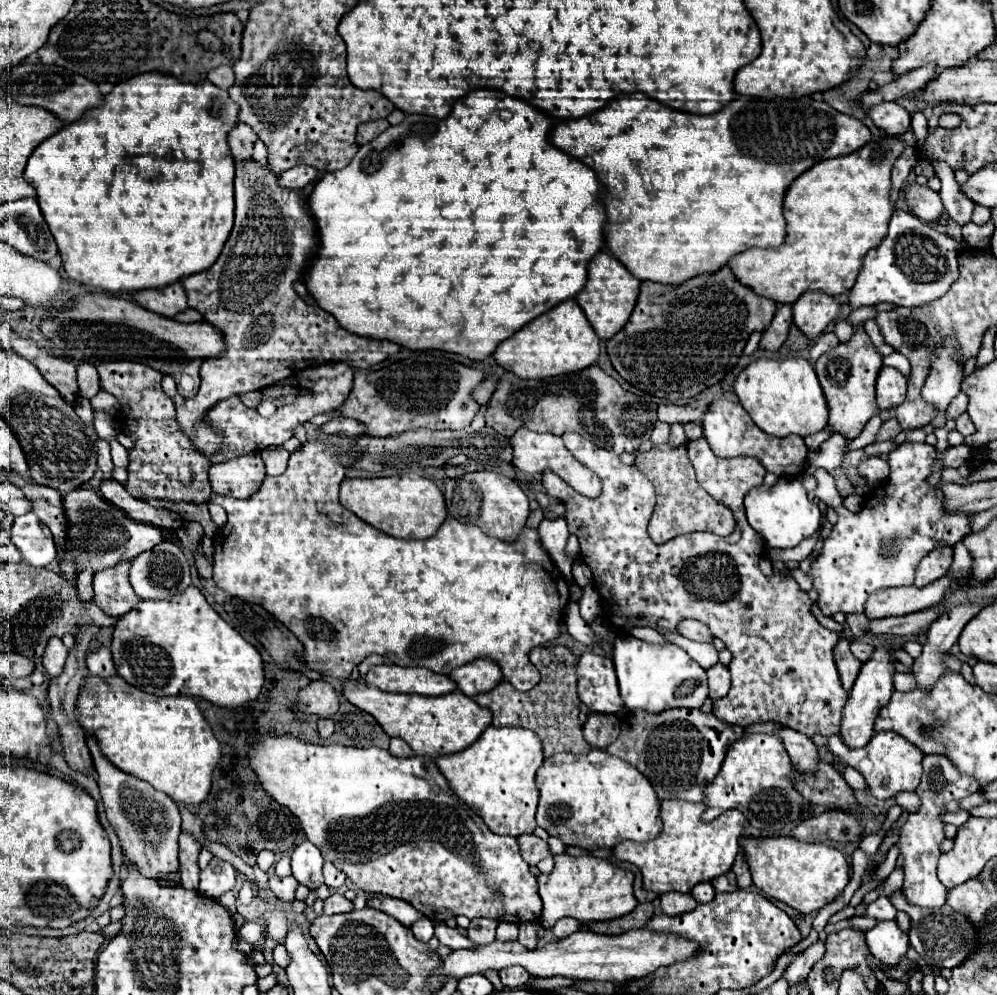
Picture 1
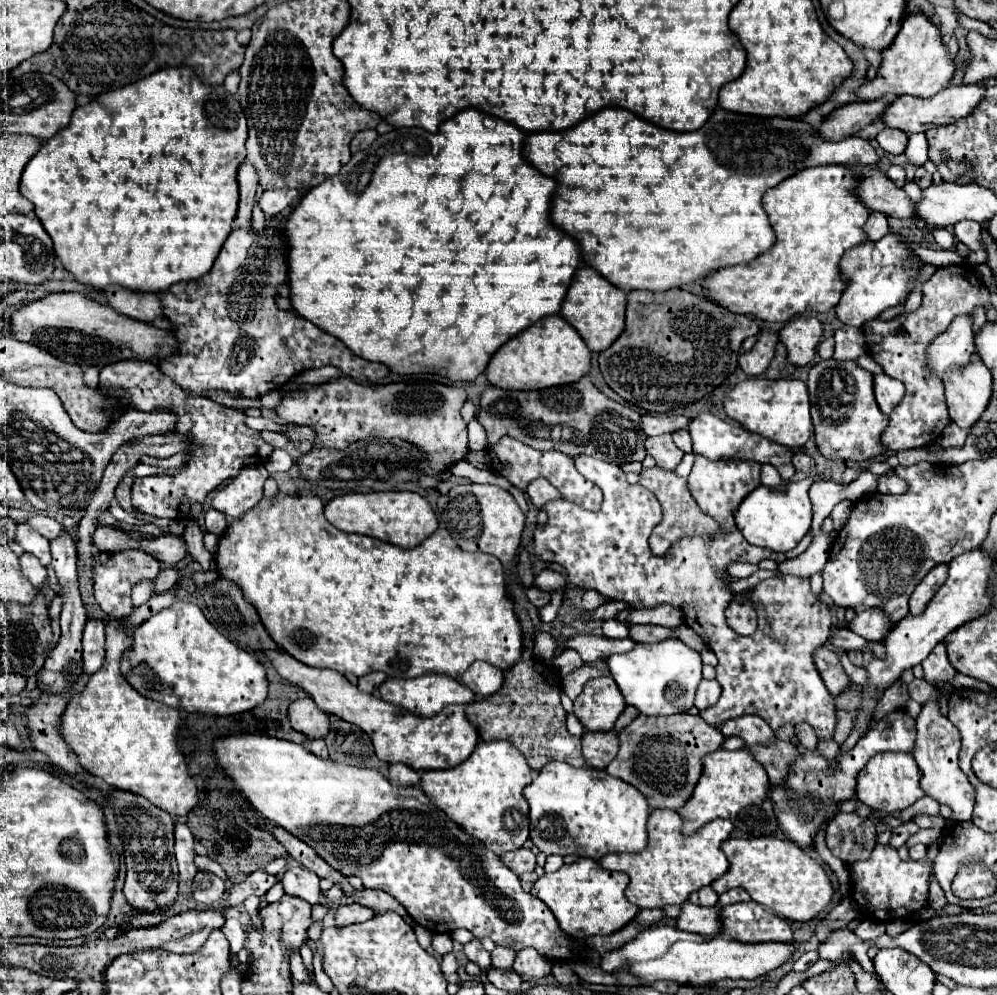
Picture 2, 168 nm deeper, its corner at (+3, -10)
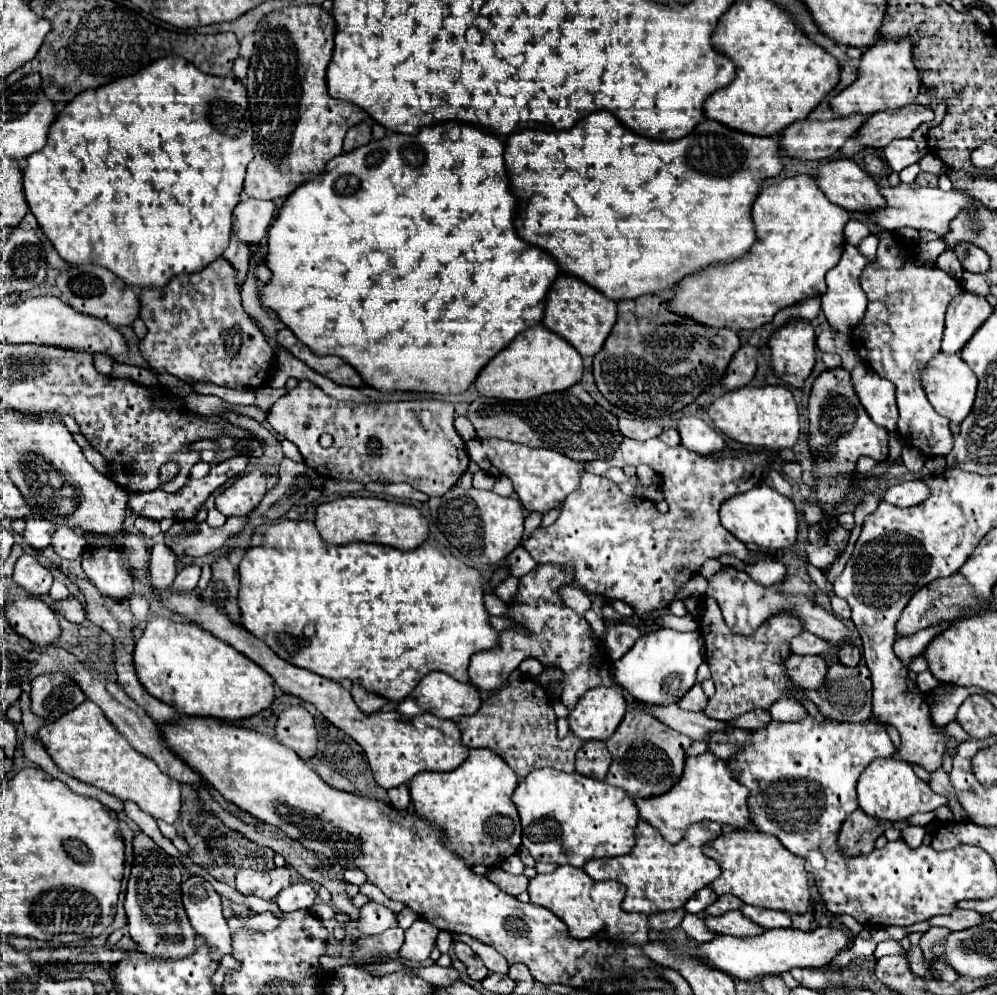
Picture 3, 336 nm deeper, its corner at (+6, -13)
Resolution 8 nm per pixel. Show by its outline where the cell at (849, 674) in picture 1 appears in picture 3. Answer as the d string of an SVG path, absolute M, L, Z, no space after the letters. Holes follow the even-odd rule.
M792 654L786 660L786 672L790 674L790 678L794 678L794 682L798 682L798 686L816 690L826 680L828 664L826 664L826 660L822 656L798 656L798 654Z

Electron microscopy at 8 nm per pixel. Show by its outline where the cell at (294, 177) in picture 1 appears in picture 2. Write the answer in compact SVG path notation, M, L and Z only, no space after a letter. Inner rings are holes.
M273 189L273 191L265 191L259 197L259 207L265 213L265 219L271 219L275 215L279 215L285 207L289 207L295 197L297 197L297 189Z

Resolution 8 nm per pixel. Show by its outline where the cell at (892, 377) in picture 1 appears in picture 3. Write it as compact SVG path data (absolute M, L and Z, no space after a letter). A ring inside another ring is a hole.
M860 364L852 370L852 382L870 418L878 426L896 432L896 422L898 422L896 386L890 380L874 374L874 370L870 370L870 366L866 364Z

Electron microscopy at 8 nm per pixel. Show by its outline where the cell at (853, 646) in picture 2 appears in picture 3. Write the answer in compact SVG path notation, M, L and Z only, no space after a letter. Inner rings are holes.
M802 632L798 634L798 638L794 638L794 642L790 642L790 650L794 654L828 654L830 650L834 650L836 644L818 638L810 632Z

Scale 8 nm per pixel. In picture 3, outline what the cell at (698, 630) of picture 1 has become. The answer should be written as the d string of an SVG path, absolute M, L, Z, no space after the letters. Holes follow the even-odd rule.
M626 622L618 624L618 626L610 626L608 628L608 636L606 636L606 648L612 660L622 658L640 638L640 630L636 626L630 626Z

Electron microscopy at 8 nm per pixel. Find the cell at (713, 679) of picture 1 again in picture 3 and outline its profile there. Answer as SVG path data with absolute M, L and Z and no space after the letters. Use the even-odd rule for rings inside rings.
M694 684L692 690L678 702L678 706L682 710L690 710L690 712L702 712L706 708L706 704L708 704L708 698L700 684Z

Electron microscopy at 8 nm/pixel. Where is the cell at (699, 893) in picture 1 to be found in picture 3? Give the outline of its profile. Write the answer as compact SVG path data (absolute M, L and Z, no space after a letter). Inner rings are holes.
M702 888L698 894L694 894L694 896L686 902L684 908L686 908L690 914L702 914L716 898L718 898L718 896L716 896L710 888Z

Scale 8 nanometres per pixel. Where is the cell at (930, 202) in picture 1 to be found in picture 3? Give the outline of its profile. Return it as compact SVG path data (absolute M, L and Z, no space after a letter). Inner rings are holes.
M852 160L822 164L816 178L830 202L840 204L850 212L872 214L886 206L878 182Z

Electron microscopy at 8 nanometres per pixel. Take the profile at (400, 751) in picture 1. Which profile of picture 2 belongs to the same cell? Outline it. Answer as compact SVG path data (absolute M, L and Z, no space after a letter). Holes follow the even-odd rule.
M391 765L389 767L389 781L391 783L397 783L399 787L413 787L413 785L419 785L421 781L421 773L407 767L407 765Z

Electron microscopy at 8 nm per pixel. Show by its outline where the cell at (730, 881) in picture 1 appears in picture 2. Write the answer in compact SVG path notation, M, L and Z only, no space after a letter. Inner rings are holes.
M773 835L747 839L731 837L725 845L721 845L721 849L729 859L729 871L725 873L725 877L723 875L711 884L717 893L724 893L731 887L741 887L751 895L753 901L761 903L763 907L775 911L785 919L801 923L811 921L821 909L829 905L833 897L833 887L823 867L793 841Z

